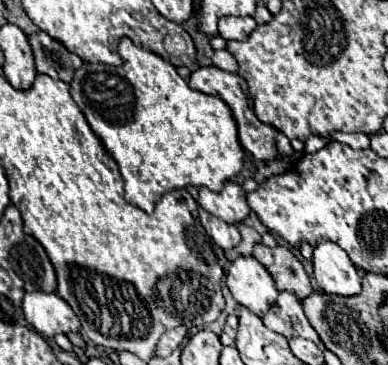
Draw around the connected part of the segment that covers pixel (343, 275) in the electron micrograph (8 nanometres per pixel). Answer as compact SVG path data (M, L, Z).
M323 241L313 247L313 275L325 293L347 297L361 291L361 273L337 243Z

